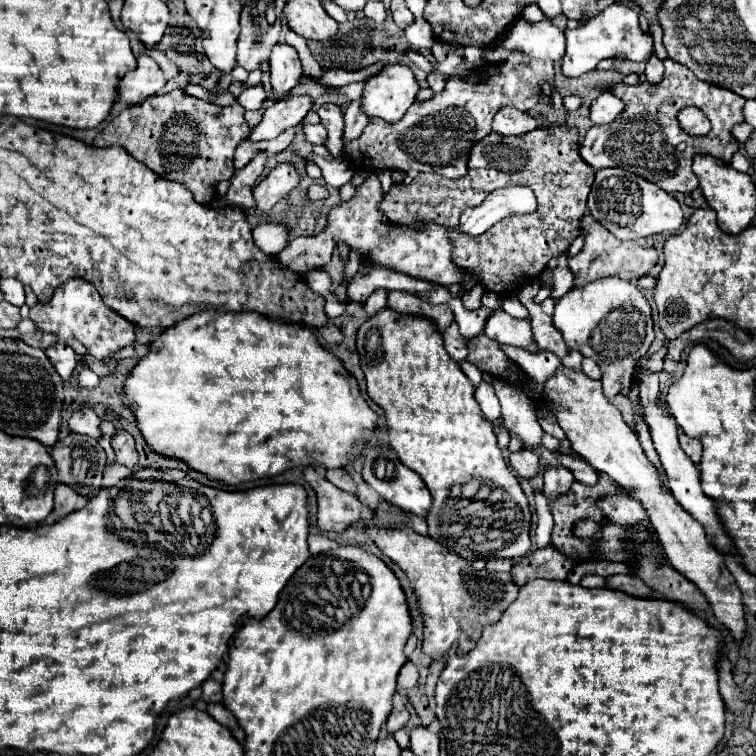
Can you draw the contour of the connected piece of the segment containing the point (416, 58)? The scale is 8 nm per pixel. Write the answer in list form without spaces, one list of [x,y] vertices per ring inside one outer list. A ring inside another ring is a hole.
[[[409,52],[408,57],[415,65],[417,65],[423,71],[428,73],[432,73],[434,71],[432,62],[422,54],[416,52]]]

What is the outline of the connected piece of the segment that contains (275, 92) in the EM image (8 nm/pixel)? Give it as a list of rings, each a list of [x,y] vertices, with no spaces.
[[[278,43],[272,47],[270,55],[270,85],[272,93],[270,99],[282,99],[286,91],[296,87],[298,77],[302,75],[302,65],[298,53],[292,45]]]

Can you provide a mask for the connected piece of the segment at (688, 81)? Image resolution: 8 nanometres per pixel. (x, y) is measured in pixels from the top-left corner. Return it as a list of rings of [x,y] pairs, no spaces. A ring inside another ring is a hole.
[[[666,59],[666,71],[660,83],[648,83],[642,81],[638,85],[626,85],[626,83],[608,83],[602,85],[604,91],[614,93],[624,101],[624,127],[618,129],[600,129],[602,137],[600,141],[588,145],[588,137],[584,137],[580,155],[582,159],[598,169],[604,167],[622,167],[626,171],[632,171],[652,183],[656,183],[666,193],[692,193],[698,189],[698,177],[692,171],[692,157],[696,153],[708,153],[712,157],[718,157],[726,163],[730,163],[732,155],[738,151],[740,143],[732,135],[732,127],[744,123],[744,103],[746,99],[732,93],[730,89],[708,85],[700,81],[686,65],[672,61],[672,69],[668,69]],[[684,107],[698,107],[704,111],[704,115],[710,119],[712,129],[704,137],[696,137],[686,133],[678,125],[678,113]],[[684,143],[684,149],[682,149]],[[588,149],[604,149],[604,151],[622,151],[622,153],[588,153]]]

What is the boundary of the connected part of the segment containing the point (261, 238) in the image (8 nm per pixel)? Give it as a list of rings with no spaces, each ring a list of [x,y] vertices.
[[[262,223],[262,225],[254,227],[252,235],[254,235],[254,243],[256,243],[266,255],[276,255],[278,249],[284,249],[288,231],[286,231],[286,227],[282,227],[282,225]]]

